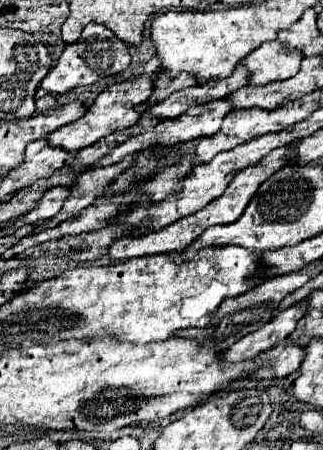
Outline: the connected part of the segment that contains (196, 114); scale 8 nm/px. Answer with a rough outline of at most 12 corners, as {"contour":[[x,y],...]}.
{"contour":[[211,100],[161,128],[117,144],[91,168],[121,162],[153,144],[181,144],[211,136],[231,110],[227,100]]}

